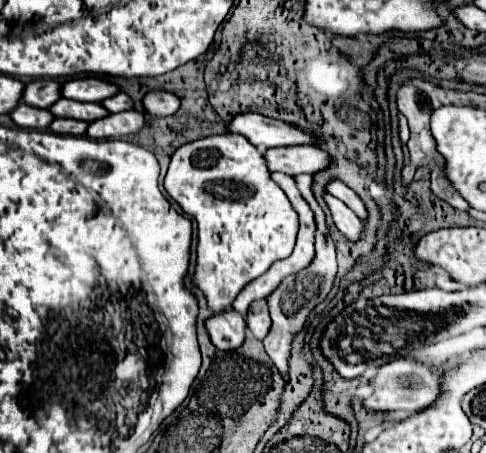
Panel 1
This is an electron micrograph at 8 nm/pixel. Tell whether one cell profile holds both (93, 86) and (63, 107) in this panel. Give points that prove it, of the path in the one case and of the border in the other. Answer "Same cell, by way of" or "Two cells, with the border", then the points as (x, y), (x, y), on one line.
Two cells, with the border (61, 97), (75, 99), (76, 101), (101, 103)

